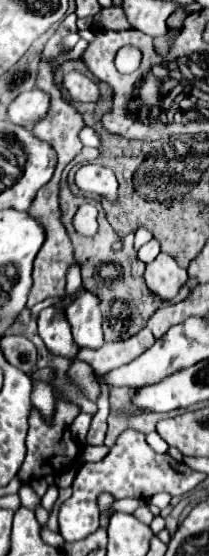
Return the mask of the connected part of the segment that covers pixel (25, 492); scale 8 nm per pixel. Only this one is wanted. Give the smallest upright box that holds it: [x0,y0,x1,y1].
[19,484,41,510]

